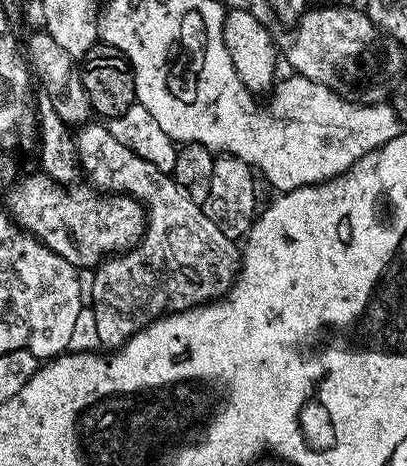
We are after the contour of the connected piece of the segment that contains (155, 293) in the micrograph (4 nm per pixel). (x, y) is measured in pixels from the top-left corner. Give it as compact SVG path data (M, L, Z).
M91 121L79 126L73 138L81 170L99 192L131 195L146 209L146 234L142 241L129 251L103 258L94 272L95 281L89 306L96 313L96 333L100 333L101 346L106 349L123 347L137 331L155 319L171 315L174 311L201 307L204 303L213 303L222 298L238 276L240 247L235 240L224 234L215 219L206 216L205 206L192 201L188 193L181 191L173 174L156 169L156 165L144 161L144 157L136 157L132 149L120 145L120 141L112 137L105 122Z

